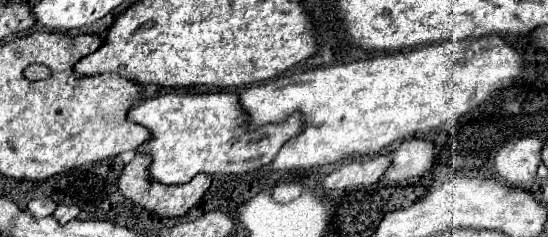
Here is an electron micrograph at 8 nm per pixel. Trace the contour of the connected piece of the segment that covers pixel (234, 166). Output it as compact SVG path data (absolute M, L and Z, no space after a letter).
M206 92L206 94L162 94L162 96L156 96L156 98L148 98L148 100L142 100L140 104L136 104L132 110L128 110L128 120L148 128L150 132L150 140L144 142L144 146L138 148L138 154L148 154L152 158L150 162L150 176L158 182L164 182L164 184L184 184L184 182L190 182L196 174L244 174L244 172L252 172L252 170L258 170L260 166L266 166L266 164L272 164L272 160L276 158L278 150L282 148L284 142L288 142L292 136L296 136L300 130L302 130L302 120L298 114L292 114L288 120L284 120L282 124L268 124L268 126L262 126L254 132L244 132L244 128L240 128L240 124L244 124L244 114L240 110L240 104L238 104L238 98L236 94L226 94L226 92Z

